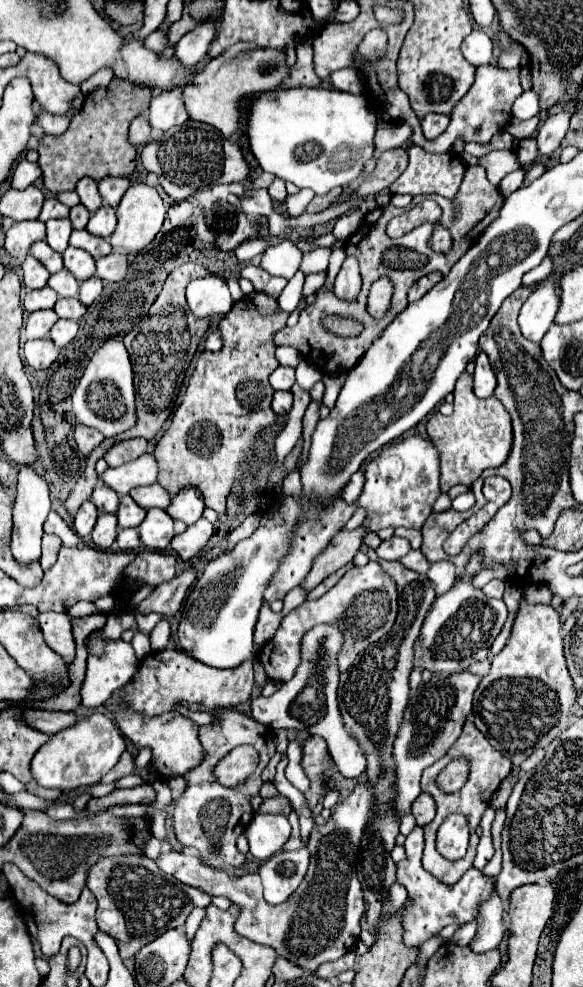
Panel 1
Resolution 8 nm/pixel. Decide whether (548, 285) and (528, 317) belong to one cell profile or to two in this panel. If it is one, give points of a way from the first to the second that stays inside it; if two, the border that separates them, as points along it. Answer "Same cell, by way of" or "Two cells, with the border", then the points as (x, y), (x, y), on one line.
Same cell, by way of (538, 301)

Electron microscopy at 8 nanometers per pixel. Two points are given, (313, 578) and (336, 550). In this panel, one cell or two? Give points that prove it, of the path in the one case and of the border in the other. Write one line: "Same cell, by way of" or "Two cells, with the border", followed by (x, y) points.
Same cell, by way of (322, 564)

